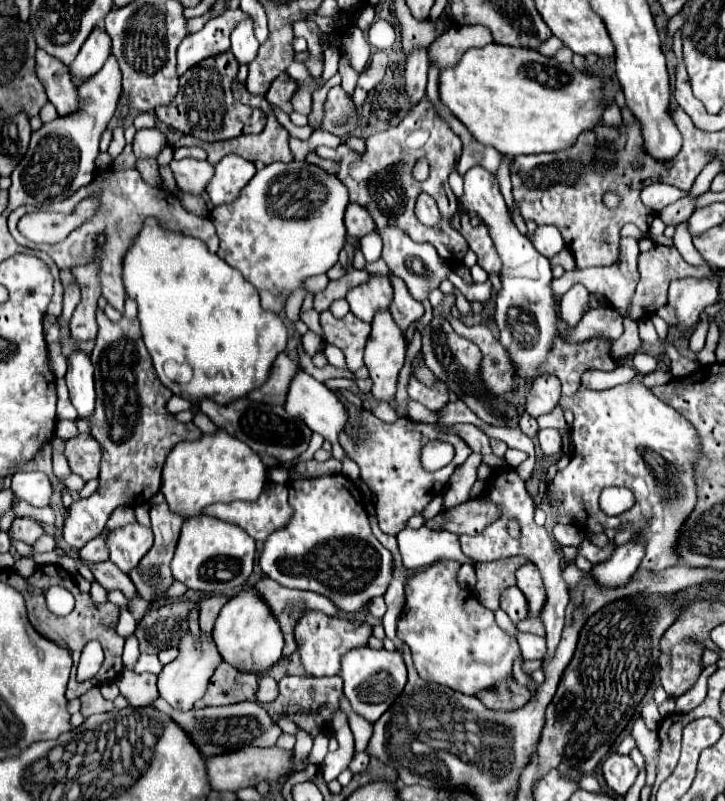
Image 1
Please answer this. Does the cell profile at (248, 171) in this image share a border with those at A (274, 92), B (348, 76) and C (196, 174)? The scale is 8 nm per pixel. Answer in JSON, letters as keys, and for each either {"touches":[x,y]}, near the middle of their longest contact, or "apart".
{"A":"apart","B":"apart","C":{"touches":[210,178]}}

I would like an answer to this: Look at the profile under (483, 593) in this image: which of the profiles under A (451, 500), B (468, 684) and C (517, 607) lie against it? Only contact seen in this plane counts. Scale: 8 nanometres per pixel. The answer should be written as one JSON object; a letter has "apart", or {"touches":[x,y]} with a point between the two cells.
{"A":"apart","B":{"touches":[481,603]},"C":{"touches":[501,592]}}

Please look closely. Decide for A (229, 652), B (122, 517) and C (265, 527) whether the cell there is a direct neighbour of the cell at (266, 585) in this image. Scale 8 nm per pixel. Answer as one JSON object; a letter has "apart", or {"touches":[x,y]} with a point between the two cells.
{"A":{"touches":[274,617]},"B":"apart","C":"apart"}

